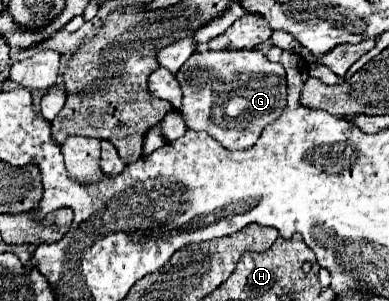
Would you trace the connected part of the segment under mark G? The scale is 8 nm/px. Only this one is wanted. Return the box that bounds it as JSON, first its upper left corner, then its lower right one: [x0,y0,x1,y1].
[176,50,286,150]

